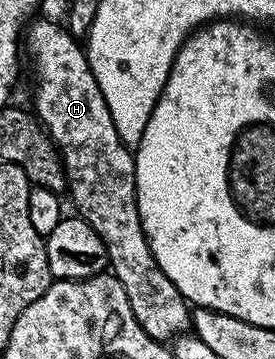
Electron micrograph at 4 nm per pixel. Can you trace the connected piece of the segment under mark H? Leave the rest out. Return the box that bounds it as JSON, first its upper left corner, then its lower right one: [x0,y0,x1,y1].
[25,18,193,341]

